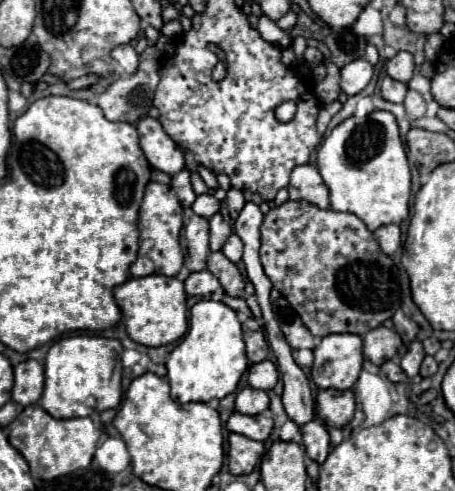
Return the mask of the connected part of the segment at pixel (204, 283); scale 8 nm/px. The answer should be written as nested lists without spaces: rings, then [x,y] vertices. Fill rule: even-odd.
[[[207,269],[205,271],[199,271],[199,273],[191,273],[185,279],[185,291],[189,295],[195,295],[195,297],[209,297],[219,287],[221,287],[219,279],[211,271],[207,271]]]

